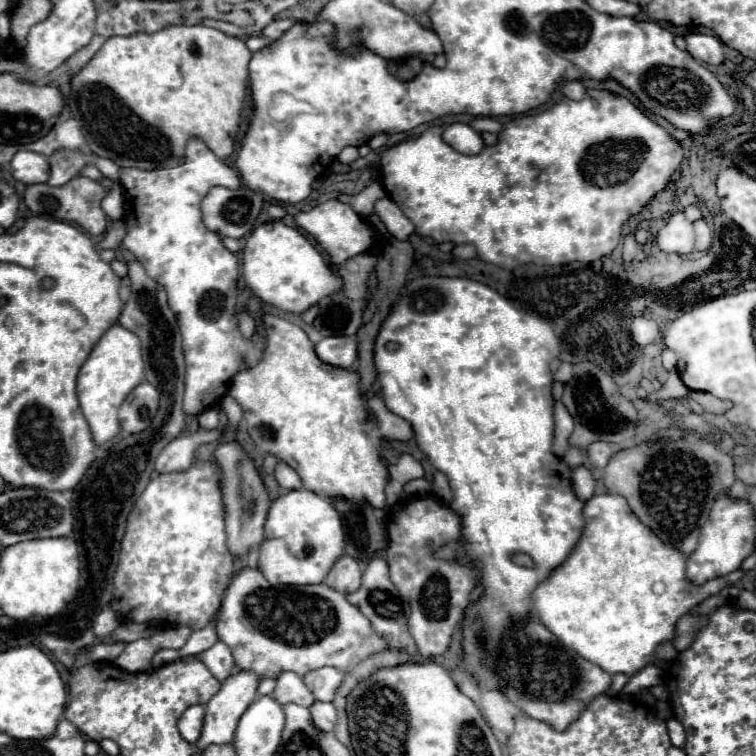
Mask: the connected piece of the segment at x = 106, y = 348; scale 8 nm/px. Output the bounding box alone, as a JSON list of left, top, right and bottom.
[77,324,143,444]

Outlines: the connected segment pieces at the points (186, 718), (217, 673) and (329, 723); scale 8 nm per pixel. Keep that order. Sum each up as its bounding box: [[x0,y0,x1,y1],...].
[[179,706,205,742],[197,642,235,682],[311,702,337,732]]

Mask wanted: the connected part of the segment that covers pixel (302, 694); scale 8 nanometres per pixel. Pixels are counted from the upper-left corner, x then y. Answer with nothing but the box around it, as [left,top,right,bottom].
[273,672,315,706]

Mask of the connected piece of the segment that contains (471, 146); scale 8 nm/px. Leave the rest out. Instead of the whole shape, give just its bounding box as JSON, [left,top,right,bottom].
[443,122,485,154]

